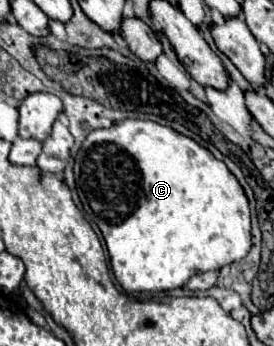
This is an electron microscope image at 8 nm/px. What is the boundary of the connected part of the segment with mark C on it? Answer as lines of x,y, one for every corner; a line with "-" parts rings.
123,120
123,122
113,124
111,128
99,128
99,130
89,132
81,150
75,156
75,182
77,182
77,194
79,194
79,200
83,204
83,210
89,216
89,220
93,220
99,226
105,244
107,244
107,250
109,250
113,274
125,292
161,292
161,290
179,288
179,286
187,284
189,278
199,274
199,272
219,270
225,264
231,264
231,262
245,258
249,248
251,248
249,200
247,200
241,184
237,182
237,178
207,148
197,144
193,138
175,132
169,126
161,126
161,124
151,122
151,120

